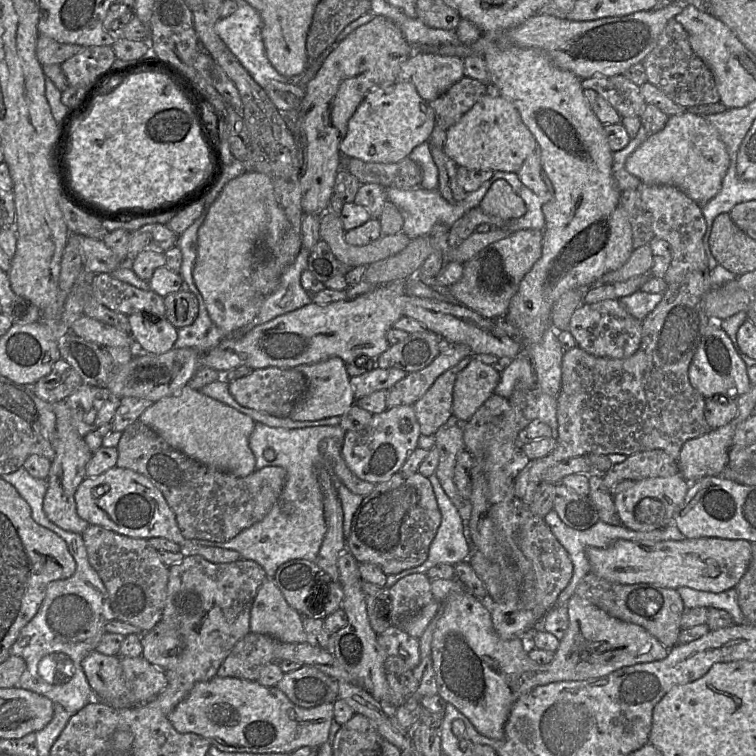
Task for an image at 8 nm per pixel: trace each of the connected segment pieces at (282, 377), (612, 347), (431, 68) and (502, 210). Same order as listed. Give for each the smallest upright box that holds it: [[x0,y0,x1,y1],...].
[[229,368,307,418],[568,299,642,359],[398,51,464,102],[478,180,526,221]]

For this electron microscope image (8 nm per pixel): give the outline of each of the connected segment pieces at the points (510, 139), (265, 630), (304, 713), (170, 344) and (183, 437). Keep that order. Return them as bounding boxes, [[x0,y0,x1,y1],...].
[[443,91,538,172],[250,578,304,643],[169,676,334,753],[128,313,178,354],[139,386,255,477]]

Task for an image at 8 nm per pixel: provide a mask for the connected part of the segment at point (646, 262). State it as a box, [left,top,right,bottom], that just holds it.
[597,245,653,284]

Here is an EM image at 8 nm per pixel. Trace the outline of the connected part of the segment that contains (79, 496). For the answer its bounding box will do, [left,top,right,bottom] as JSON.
[74,466,241,563]

